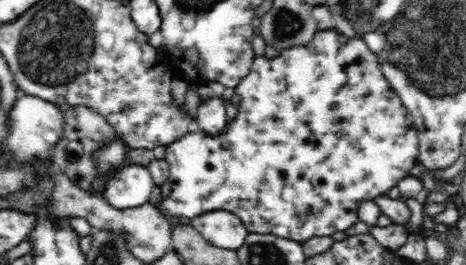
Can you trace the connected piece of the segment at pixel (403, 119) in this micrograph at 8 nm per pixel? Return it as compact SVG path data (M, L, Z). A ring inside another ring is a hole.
M334 27L332 29L316 31L316 35L312 38L310 43L306 43L305 45L298 45L294 47L288 47L286 50L281 50L279 55L275 58L267 58L267 57L255 57L253 60L252 66L250 68L249 73L239 82L238 86L235 87L235 92L240 95L240 103L237 104L238 114L237 117L229 123L228 126L223 130L220 135L210 135L205 131L194 129L193 132L184 135L181 139L176 139L173 143L170 143L165 148L165 161L169 164L169 181L171 182L171 193L168 198L163 198L163 201L159 204L159 210L166 217L168 214L172 216L182 216L186 219L193 219L201 214L213 211L213 210L227 210L231 213L234 213L238 218L242 219L243 224L248 229L248 232L252 234L270 234L276 236L278 238L290 239L300 244L307 242L310 238L314 238L316 236L332 236L336 232L345 231L350 226L354 226L356 222L359 221L358 215L356 214L358 210L358 204L362 202L362 200L372 200L374 201L378 196L387 195L390 188L394 188L397 186L398 181L401 181L402 178L406 178L411 176L414 165L419 163L418 154L418 131L414 126L413 117L408 112L408 109L402 104L400 97L396 94L396 90L390 86L388 79L382 74L382 69L380 68L380 63L378 63L378 59L376 55L368 49L368 44L366 43L366 39L358 39L358 38L347 38L344 34L341 34L340 31L336 31Z

